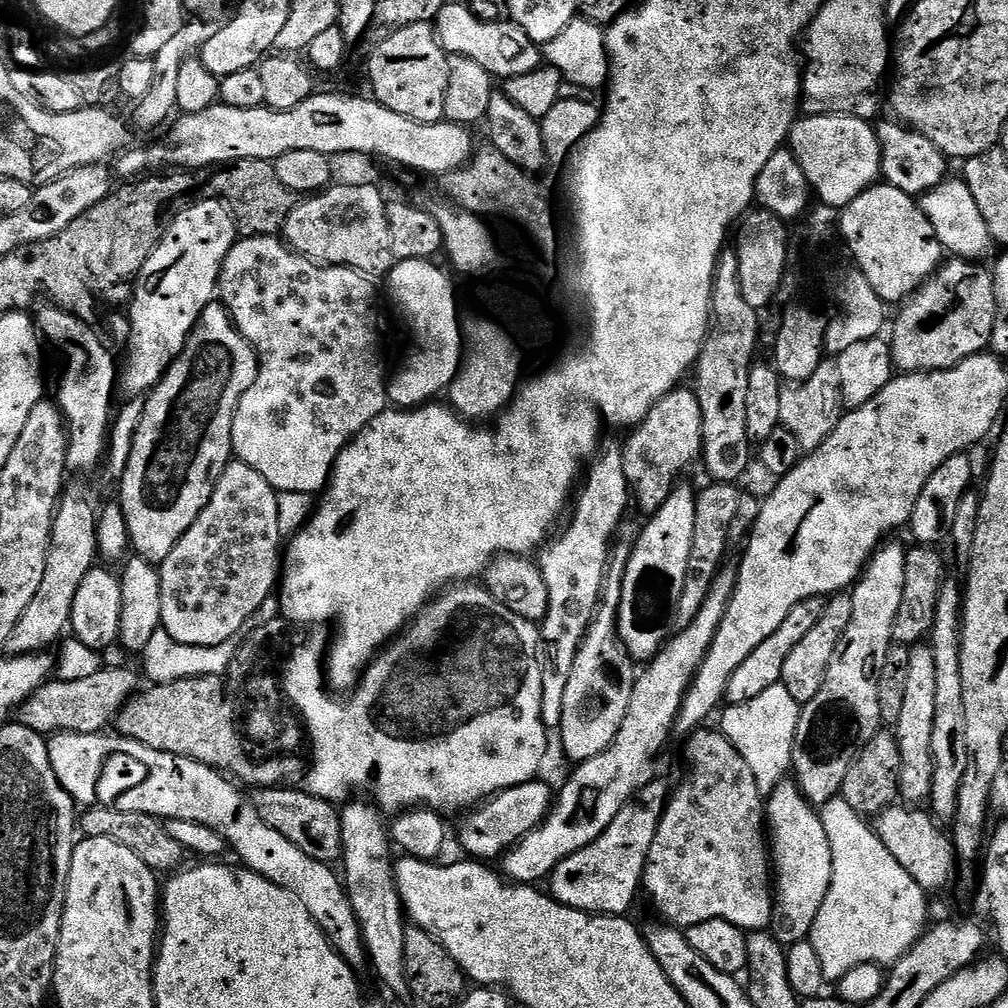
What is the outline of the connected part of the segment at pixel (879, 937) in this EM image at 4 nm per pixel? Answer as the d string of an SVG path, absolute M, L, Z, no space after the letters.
M842 798L826 802L822 805L822 819L826 834L833 837L838 846L832 850L832 890L826 898L823 912L818 914L814 944L820 947L818 962L821 977L825 981L840 982L848 971L859 964L891 966L906 955L916 945L929 923L929 897L920 889L918 882L914 882L910 874L898 866L898 858L894 858L894 854L882 846L869 821L859 816L850 802Z

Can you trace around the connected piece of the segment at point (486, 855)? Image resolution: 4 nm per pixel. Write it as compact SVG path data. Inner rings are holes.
M537 778L513 788L503 788L495 796L471 809L467 813L468 820L460 824L460 844L468 851L465 853L469 857L492 862L495 856L496 859L503 857L508 849L533 832L547 818L554 803L553 789L551 792L542 781Z

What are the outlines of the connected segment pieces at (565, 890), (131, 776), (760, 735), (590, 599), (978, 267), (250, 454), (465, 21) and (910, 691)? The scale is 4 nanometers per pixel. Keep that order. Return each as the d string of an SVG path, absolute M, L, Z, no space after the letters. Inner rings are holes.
M640 794L635 798L629 800L626 806L622 806L622 810L618 810L618 818L614 818L614 822L610 822L610 826L606 826L606 830L602 830L602 834L598 838L594 838L594 842L590 842L590 846L586 846L582 850L578 850L574 854L570 854L567 858L555 868L550 877L550 895L552 899L557 900L562 906L567 908L573 908L579 912L590 912L597 916L624 916L628 914L628 911L632 908L632 903L636 900L636 891L639 893L642 888L642 881L644 878L644 867L648 861L648 855L650 854L650 846L654 842L654 834L658 830L660 825L660 819L664 813L665 801L659 800L656 796L644 796L648 794Z
M59 732L49 737L51 765L73 800L82 806L94 806L104 801L118 810L132 809L163 820L198 822L214 830L226 841L229 849L236 851L240 859L237 861L248 871L257 872L262 878L296 895L347 964L356 970L360 970L363 964L365 967L366 951L360 922L350 904L347 888L341 877L332 873L329 865L302 854L302 850L278 834L274 826L266 826L255 803L249 797L247 800L223 771L193 759L153 750L134 739L108 735Z
M778 683L763 694L758 694L758 698L750 698L750 702L741 704L728 704L719 713L719 731L730 738L730 742L734 742L734 750L746 758L761 794L771 794L789 775L801 707L790 695L790 690Z
M619 447L612 448L602 456L587 469L584 489L582 484L575 501L576 513L568 529L556 541L553 539L538 556L542 578L546 578L546 590L550 590L550 606L538 624L542 645L542 718L544 727L549 730L559 729L562 722L562 697L566 694L566 682L590 622L596 617L600 594L604 591L612 535L619 530L628 512L628 504L630 508L630 489L624 473L623 451Z
M948 258L907 300L903 301L896 321L891 321L892 363L901 373L937 372L961 364L966 358L979 356L991 345L994 334L994 282L991 271L975 260Z
M279 235L246 236L237 239L236 245L226 254L224 265L220 271L218 296L228 310L232 323L244 335L244 340L256 351L257 370L254 386L240 396L240 401L232 423L232 450L235 459L241 464L250 466L270 482L277 493L310 492L323 493L328 487L328 477L336 465L338 454L355 436L372 421L375 416L381 416L389 407L388 382L389 369L384 369L384 352L380 349L380 316L376 313L376 292L372 289L373 281L362 272L352 268L338 268L326 264L317 264L315 260L307 260L298 252L293 252Z
M450 2L442 6L442 10L436 15L434 27L445 52L478 62L482 70L486 70L493 78L499 78L501 81L514 78L518 74L530 74L530 70L541 67L541 45L534 43L530 34L526 34L522 26L513 24L511 19L482 21L467 3Z
M921 642L911 649L906 659L906 694L902 701L902 715L894 725L898 748L902 750L900 771L900 796L908 802L927 801L932 794L932 747L930 737L934 735L934 705L936 704L937 667L934 654L927 643ZM908 799L908 800L907 800Z

